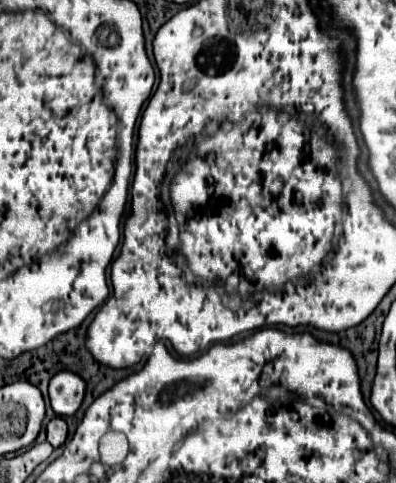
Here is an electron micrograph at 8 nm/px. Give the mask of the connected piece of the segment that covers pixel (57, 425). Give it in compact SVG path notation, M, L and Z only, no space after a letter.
M53 417L47 425L47 441L53 445L53 447L59 447L63 445L67 439L67 423L63 417Z

